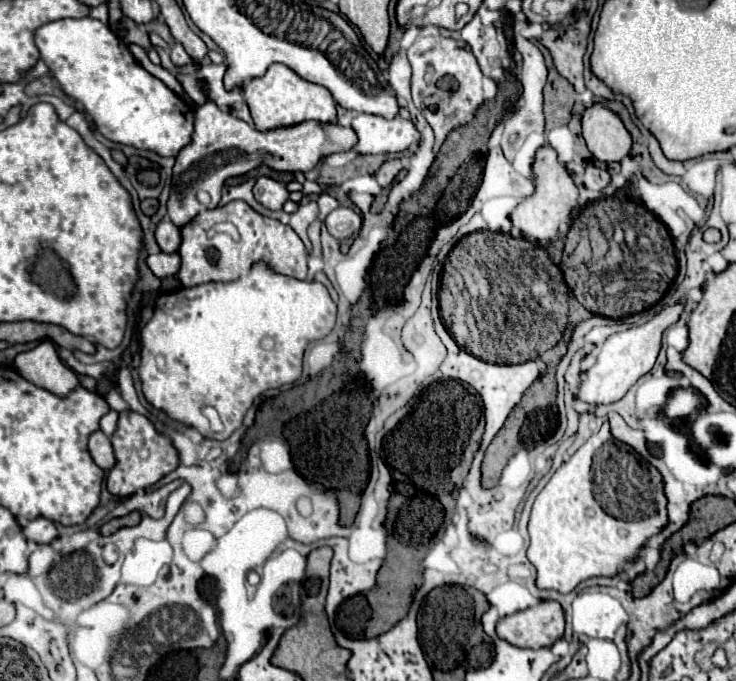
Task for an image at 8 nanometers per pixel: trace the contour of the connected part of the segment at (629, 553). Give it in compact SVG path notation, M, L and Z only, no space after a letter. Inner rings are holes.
M606 425L586 443L594 443L598 447L584 449L584 453L576 451L552 475L552 479L538 493L532 505L528 523L530 547L526 555L530 563L536 567L538 589L554 589L558 593L570 593L584 579L616 575L618 567L630 561L634 557L634 551L640 549L652 535L656 535L668 521L662 477L656 467L652 467L646 459L642 459L632 447L616 441Z

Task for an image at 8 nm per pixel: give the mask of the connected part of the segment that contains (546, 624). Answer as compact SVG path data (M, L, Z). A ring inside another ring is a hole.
M540 601L534 607L502 617L496 635L516 647L550 647L564 633L564 611L558 601Z

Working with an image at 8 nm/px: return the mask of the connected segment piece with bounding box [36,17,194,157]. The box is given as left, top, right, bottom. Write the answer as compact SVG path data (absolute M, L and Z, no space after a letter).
M92 17L52 21L36 31L36 47L64 93L82 103L106 139L148 149L162 157L176 157L188 145L194 123L192 107L150 75L108 25Z

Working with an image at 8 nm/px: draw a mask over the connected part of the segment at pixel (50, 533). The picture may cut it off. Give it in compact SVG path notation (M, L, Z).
M34 519L24 529L24 537L34 543L52 543L58 537L58 531L48 519Z

